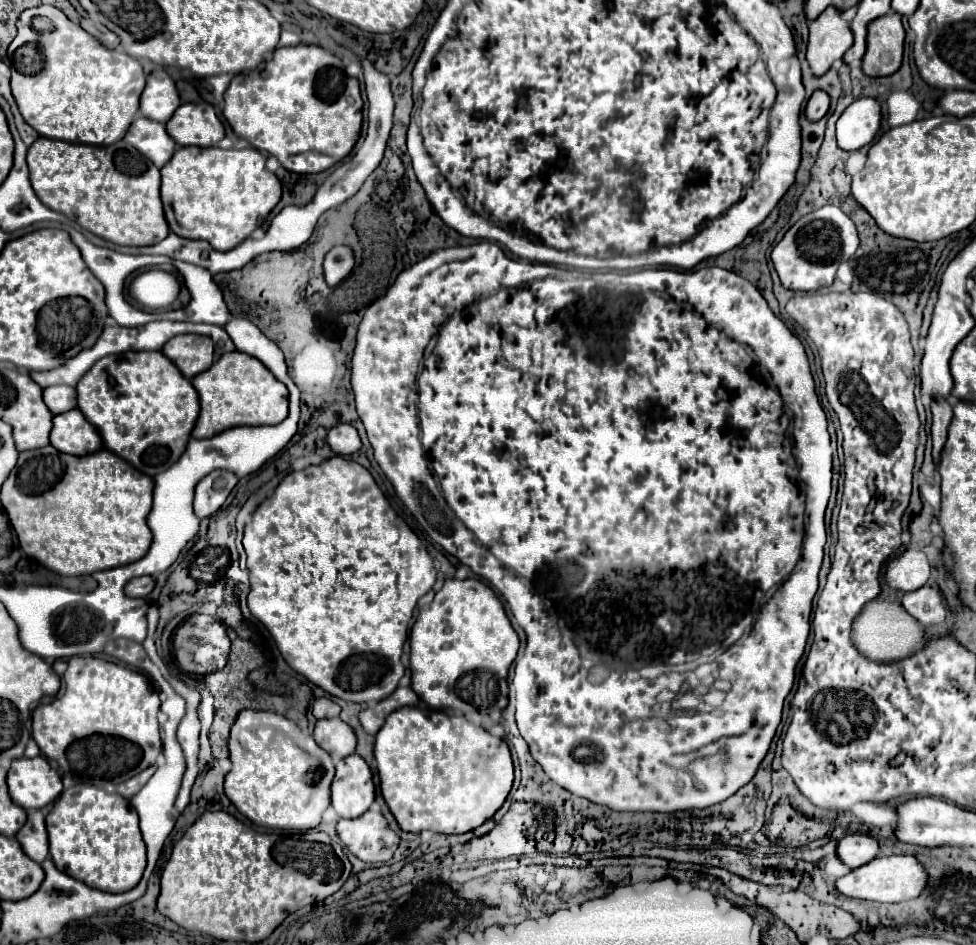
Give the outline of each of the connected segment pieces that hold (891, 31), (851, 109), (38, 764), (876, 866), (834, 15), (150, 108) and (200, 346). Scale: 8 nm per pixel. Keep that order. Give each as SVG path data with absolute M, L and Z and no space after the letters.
M886 14L876 18L868 28L868 48L862 58L866 76L890 76L902 64L906 30L900 14Z
M860 98L850 104L836 122L836 138L842 150L858 150L870 144L880 128L882 110L874 98Z
M42 756L18 758L8 770L8 788L18 806L26 810L44 808L60 796L62 780Z
M878 856L872 862L854 868L850 874L836 880L836 890L848 898L870 900L870 902L906 902L916 898L926 886L928 874L914 856Z
M828 8L822 16L808 24L810 40L806 60L814 76L826 74L836 60L844 56L844 52L852 46L850 26L842 20L842 12L836 8Z
M154 70L146 78L146 88L140 96L138 114L156 122L168 122L180 106L180 96L174 80L164 70Z
M180 334L164 344L162 354L174 362L174 366L186 376L192 378L210 368L214 362L214 346L208 336L200 334Z

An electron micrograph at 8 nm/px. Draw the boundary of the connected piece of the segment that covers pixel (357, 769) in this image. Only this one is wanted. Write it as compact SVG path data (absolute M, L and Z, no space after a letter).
M350 754L336 764L332 784L332 806L340 818L358 818L376 798L370 766L360 754Z

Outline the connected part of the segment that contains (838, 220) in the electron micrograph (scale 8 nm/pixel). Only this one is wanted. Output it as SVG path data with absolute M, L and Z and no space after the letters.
M822 206L802 216L784 238L772 248L772 264L778 278L788 290L818 290L834 282L836 268L848 260L858 248L858 234L854 222L838 206Z

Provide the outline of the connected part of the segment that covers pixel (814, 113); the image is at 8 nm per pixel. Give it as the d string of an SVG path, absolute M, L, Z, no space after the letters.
M816 90L816 92L810 96L808 104L806 104L806 110L804 110L806 118L808 118L810 122L820 120L820 118L828 112L828 104L830 104L830 96L828 96L826 92L822 92L822 90Z

